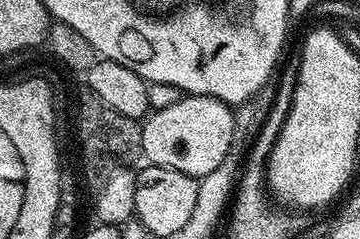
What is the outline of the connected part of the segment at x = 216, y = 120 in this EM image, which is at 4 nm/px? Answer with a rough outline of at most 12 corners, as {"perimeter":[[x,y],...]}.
{"perimeter":[[185,95],[140,124],[154,167],[205,176],[233,146],[230,104]]}

